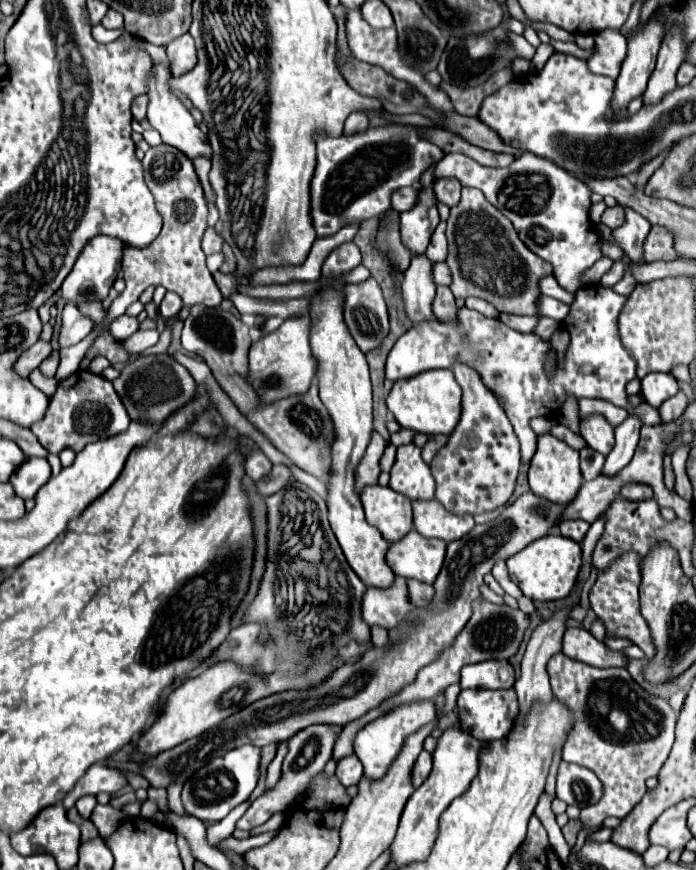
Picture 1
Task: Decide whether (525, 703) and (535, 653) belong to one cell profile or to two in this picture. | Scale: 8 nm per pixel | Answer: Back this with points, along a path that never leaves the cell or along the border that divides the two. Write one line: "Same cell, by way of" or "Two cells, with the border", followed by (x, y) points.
Same cell, by way of (524, 703), (521, 697)

